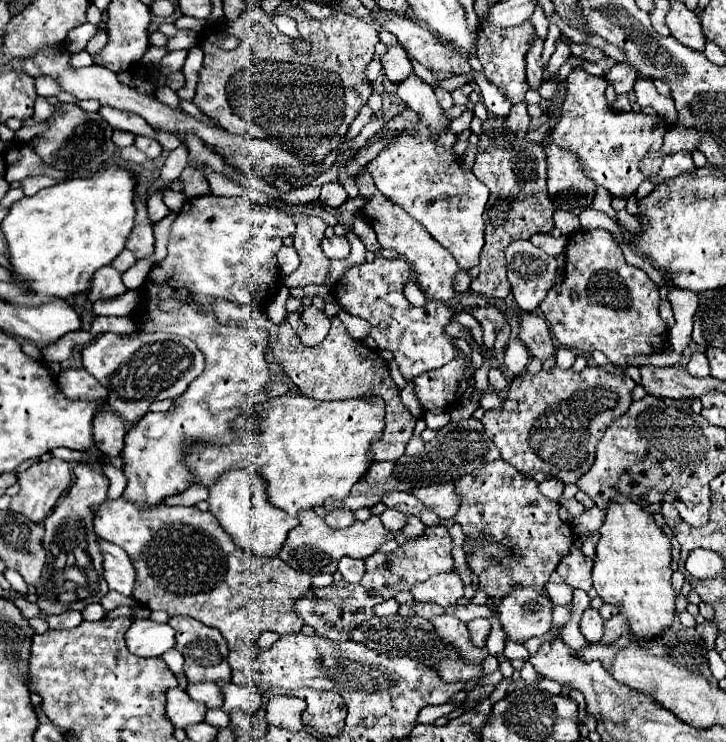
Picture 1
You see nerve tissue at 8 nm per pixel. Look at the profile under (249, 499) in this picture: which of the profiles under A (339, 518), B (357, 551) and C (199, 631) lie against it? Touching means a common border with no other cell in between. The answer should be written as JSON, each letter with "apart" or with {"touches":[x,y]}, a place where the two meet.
{"A":"apart","B":{"touches":[287,535]},"C":"apart"}

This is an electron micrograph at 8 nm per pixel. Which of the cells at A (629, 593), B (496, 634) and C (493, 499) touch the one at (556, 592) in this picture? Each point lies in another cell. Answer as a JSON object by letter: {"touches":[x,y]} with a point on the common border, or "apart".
{"A":"apart","B":"apart","C":{"touches":[546,582]}}

